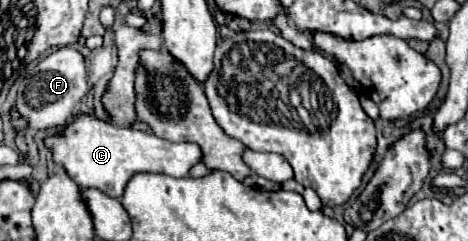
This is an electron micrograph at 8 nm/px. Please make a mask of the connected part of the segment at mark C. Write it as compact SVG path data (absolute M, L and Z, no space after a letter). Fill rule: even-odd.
M80 113L76 115L70 123L66 123L62 127L60 133L48 135L44 137L44 145L48 147L48 151L52 153L52 161L58 165L64 165L66 173L70 175L70 179L80 185L82 189L86 187L94 187L100 189L102 193L110 195L110 197L122 197L126 181L138 173L138 171L150 171L150 173L164 173L170 177L186 177L188 169L200 161L202 151L198 149L198 145L194 143L172 143L166 139L160 139L148 131L136 131L132 127L116 127L104 119L98 119L96 115L90 113Z

